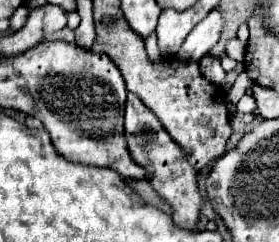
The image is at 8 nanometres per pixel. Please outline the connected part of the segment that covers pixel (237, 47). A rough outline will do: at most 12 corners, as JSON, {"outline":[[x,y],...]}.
{"outline":[[233,38],[227,44],[227,56],[244,62],[246,47]]}

